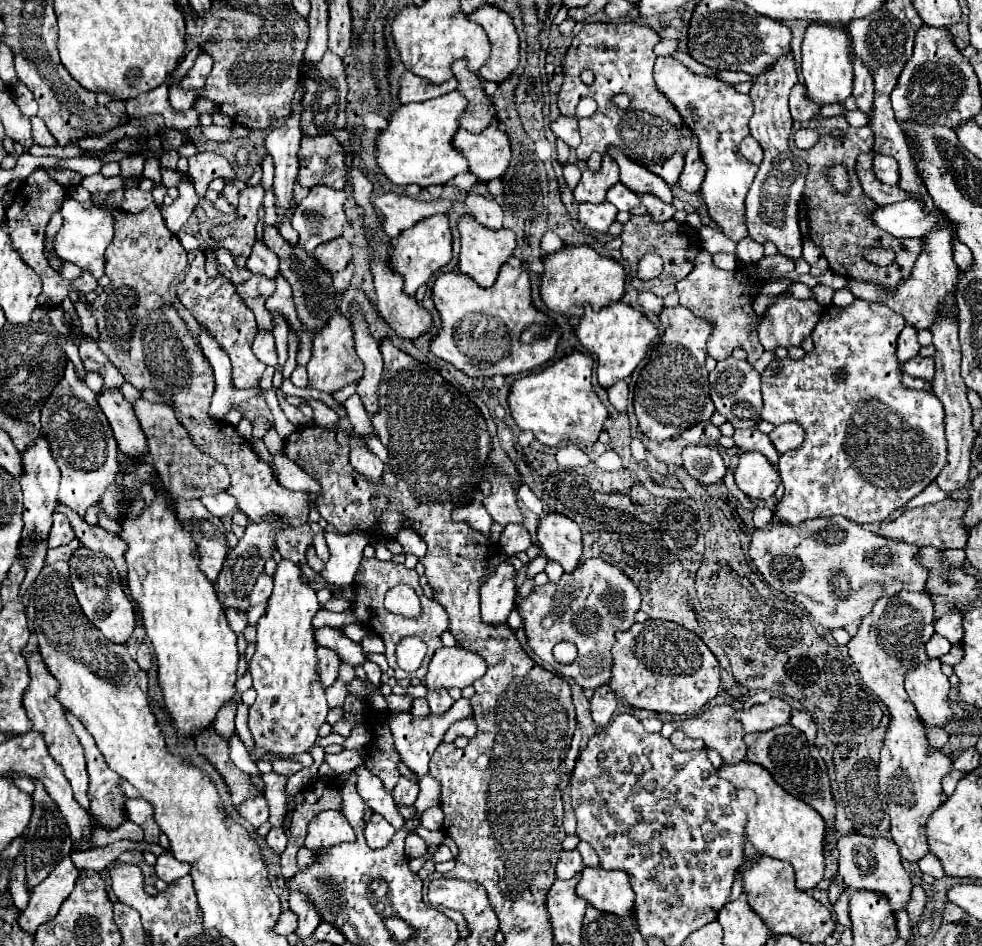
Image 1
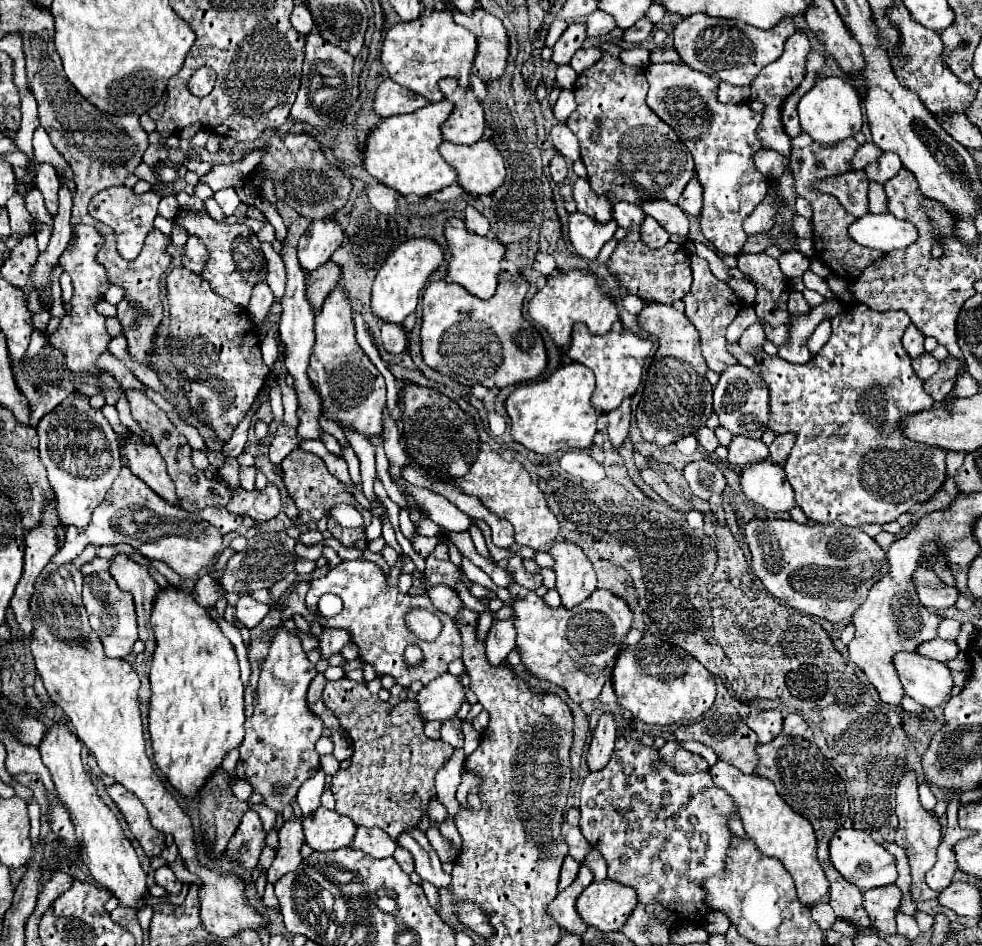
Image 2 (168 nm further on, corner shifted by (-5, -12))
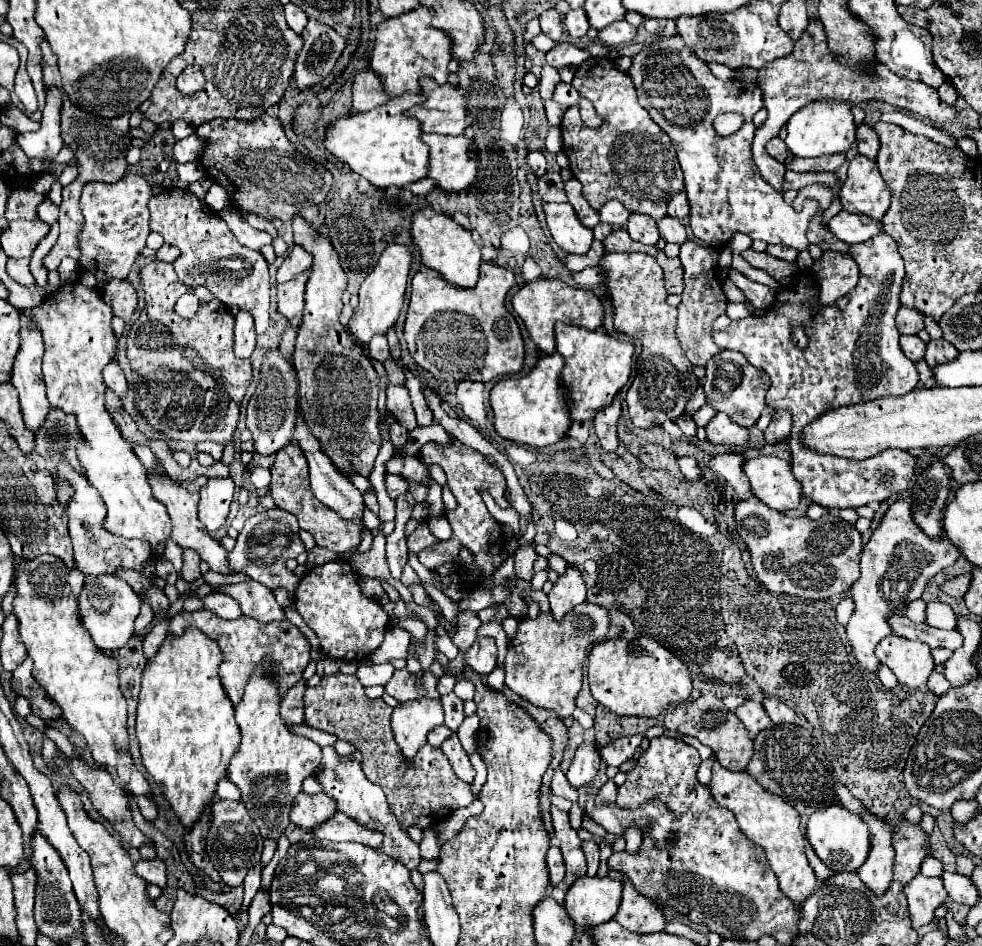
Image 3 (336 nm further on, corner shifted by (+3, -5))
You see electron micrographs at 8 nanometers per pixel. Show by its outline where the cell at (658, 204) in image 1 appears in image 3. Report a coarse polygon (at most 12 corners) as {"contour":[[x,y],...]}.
{"contour":[[631,213],[627,231],[635,241],[655,245],[657,223],[649,215]]}

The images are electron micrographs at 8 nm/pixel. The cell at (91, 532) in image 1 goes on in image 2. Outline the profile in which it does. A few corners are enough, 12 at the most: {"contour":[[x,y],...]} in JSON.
{"contour":[[121,552],[109,572],[121,590],[133,594],[139,638],[145,654],[155,652],[151,630],[159,586],[147,566]]}

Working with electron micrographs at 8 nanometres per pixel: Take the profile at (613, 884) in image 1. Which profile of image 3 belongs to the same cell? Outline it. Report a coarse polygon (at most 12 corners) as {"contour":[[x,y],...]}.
{"contour":[[611,877],[577,879],[565,911],[577,929],[611,921],[623,885]]}

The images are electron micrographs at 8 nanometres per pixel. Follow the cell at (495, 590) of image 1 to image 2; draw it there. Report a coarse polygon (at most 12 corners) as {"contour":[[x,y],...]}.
{"contour":[[495,618],[485,646],[487,660],[501,664],[515,648],[513,618]]}

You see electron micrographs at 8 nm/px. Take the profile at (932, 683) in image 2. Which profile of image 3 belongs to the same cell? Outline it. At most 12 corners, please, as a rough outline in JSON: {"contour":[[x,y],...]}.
{"contour":[[899,635],[875,655],[901,685],[925,689],[935,669],[929,645]]}

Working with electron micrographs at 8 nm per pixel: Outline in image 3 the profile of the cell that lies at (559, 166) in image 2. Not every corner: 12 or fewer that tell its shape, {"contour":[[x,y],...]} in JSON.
{"contour":[[539,151],[525,159],[527,167],[539,177],[547,169],[547,161]]}

